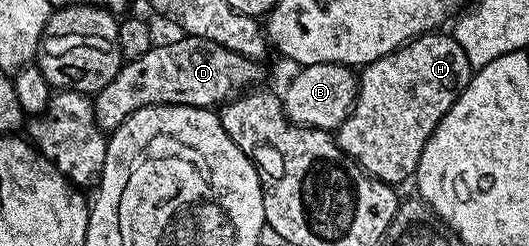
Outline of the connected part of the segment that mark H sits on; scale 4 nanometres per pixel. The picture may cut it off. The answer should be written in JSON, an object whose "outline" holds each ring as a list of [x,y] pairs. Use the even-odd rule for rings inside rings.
{"outline":[[[444,33],[420,35],[397,51],[392,51],[363,68],[358,75],[356,104],[352,106],[346,121],[335,132],[334,138],[341,149],[355,159],[369,175],[383,183],[401,185],[400,183],[407,179],[409,182],[415,176],[422,149],[426,149],[426,141],[430,141],[442,117],[450,113],[454,101],[458,101],[458,97],[472,80],[474,68],[470,61],[466,61],[466,53],[462,50],[462,45],[458,45],[455,34],[440,34]]]}

